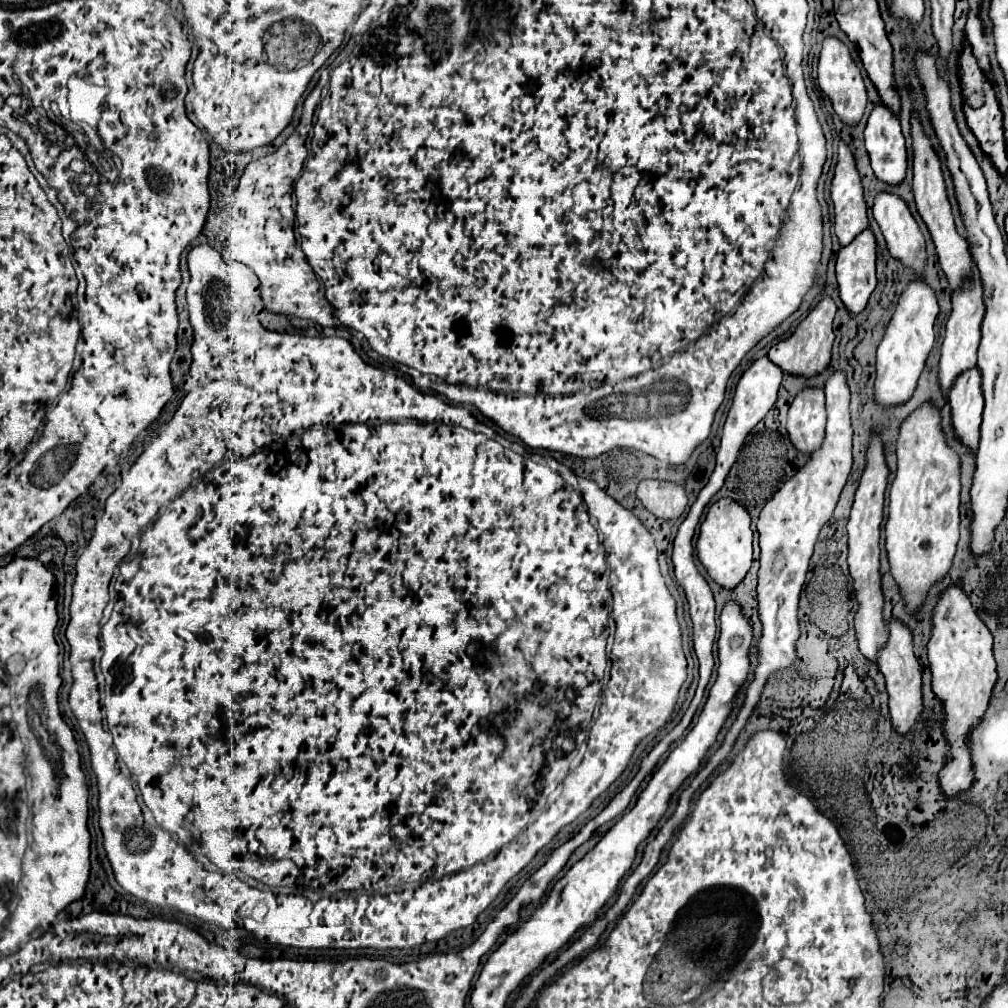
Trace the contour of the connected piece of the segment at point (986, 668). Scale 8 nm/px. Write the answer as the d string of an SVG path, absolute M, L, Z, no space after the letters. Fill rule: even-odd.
M949 585L937 597L933 615L931 615L931 639L927 645L929 665L933 673L933 691L943 701L947 723L945 735L951 745L949 761L941 769L941 787L945 795L957 795L967 789L973 781L973 765L967 749L967 733L981 719L987 709L991 689L997 679L995 659L993 659L993 637L985 623L977 617L969 595L959 585Z

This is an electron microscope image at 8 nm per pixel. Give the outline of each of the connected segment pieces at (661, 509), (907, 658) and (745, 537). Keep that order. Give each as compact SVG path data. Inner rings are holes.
M645 479L637 487L637 497L655 517L661 519L679 519L679 515L687 507L685 487L673 481L657 481Z
M889 619L887 621L887 631L889 639L885 647L877 655L877 665L881 673L887 679L887 693L889 693L889 711L893 719L893 727L899 733L907 733L917 719L921 719L923 711L923 701L921 701L921 665L917 657L913 655L913 633L911 629L899 621L899 619Z
M723 497L711 505L697 539L697 557L705 565L711 579L717 581L721 587L733 589L743 581L753 561L751 517L743 505L739 505L729 497Z

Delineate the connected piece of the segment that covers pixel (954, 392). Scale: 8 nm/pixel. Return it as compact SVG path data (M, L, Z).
M971 367L965 375L959 375L949 391L951 403L951 419L959 439L977 451L979 445L979 425L983 413L983 399L981 399L981 371Z

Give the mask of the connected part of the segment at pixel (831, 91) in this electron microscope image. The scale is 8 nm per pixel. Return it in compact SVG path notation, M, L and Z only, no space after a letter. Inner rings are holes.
M833 35L823 39L823 47L821 47L821 55L819 55L819 77L817 77L817 83L819 83L821 91L831 99L835 113L847 125L857 125L859 119L863 117L863 111L865 111L865 105L867 105L867 93L865 93L861 69L853 61L847 45L843 41L839 41L837 37L833 37Z

